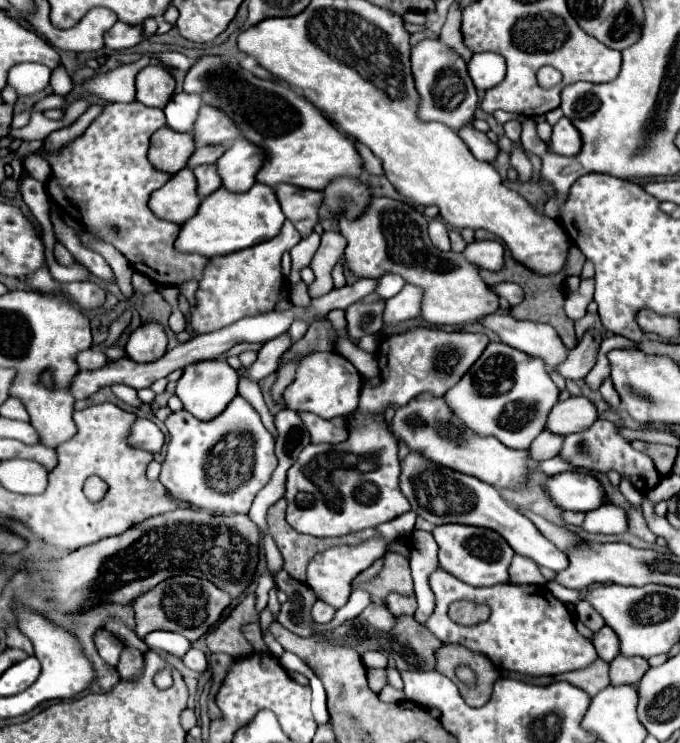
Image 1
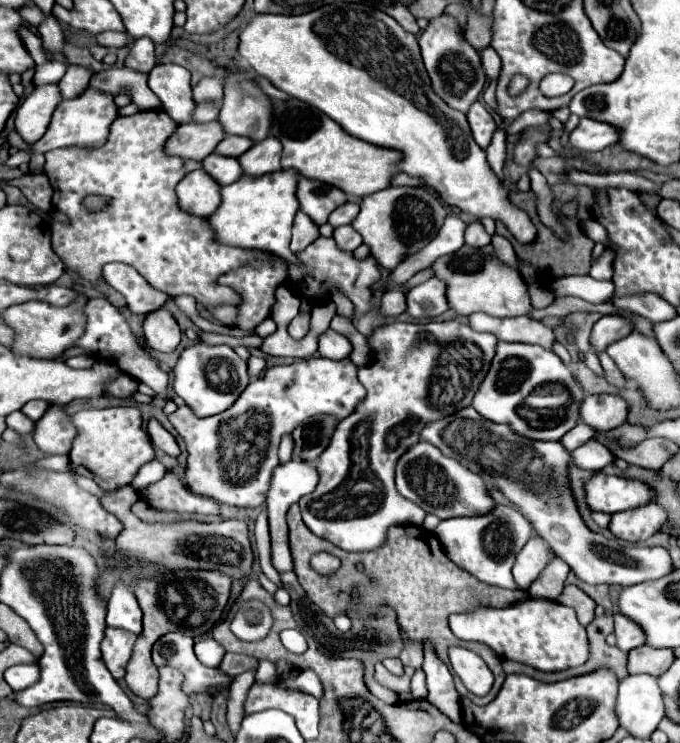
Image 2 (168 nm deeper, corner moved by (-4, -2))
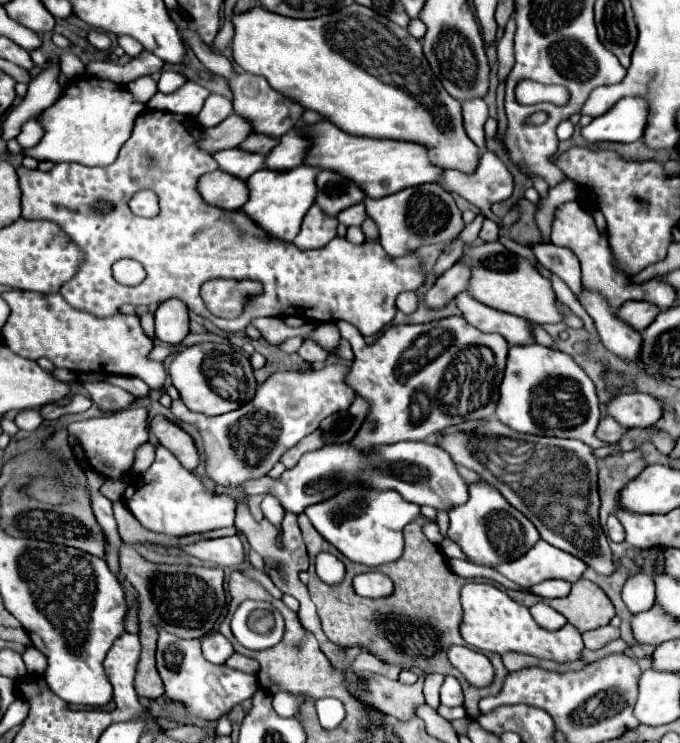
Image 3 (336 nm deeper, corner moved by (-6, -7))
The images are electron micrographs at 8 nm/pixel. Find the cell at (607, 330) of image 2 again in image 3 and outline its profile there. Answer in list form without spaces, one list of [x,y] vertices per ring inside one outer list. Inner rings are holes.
[[[629,301],[617,309],[617,317],[621,321],[629,323],[637,331],[643,331],[645,327],[649,327],[649,323],[653,323],[657,313],[659,313],[659,309],[655,305],[643,303],[643,301]]]

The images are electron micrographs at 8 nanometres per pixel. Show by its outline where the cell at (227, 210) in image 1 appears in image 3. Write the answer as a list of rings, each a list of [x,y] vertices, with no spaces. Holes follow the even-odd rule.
[[[299,165],[299,167],[295,167],[291,171],[283,171],[283,173],[269,171],[269,169],[261,169],[261,171],[253,173],[247,179],[249,201],[241,207],[241,211],[245,211],[245,215],[249,215],[249,219],[253,219],[253,223],[257,223],[269,237],[281,239],[285,243],[293,243],[293,239],[299,233],[303,215],[313,205],[317,171],[319,169],[315,169],[315,167]]]

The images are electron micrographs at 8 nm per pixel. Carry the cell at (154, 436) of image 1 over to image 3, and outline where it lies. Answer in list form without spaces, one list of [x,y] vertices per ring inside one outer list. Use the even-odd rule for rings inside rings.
[[[153,417],[149,423],[149,431],[159,439],[163,447],[167,447],[179,459],[179,463],[185,469],[193,471],[197,467],[199,455],[193,445],[193,439],[185,431],[181,431],[177,425],[167,421],[165,417]]]

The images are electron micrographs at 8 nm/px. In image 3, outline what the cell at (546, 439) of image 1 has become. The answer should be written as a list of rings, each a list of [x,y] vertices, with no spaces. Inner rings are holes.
[[[611,417],[601,419],[597,425],[597,439],[605,441],[605,443],[617,443],[623,433],[625,433],[625,427],[615,423]]]

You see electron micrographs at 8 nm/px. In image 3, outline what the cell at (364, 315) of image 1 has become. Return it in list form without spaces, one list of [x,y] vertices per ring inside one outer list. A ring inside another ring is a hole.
[[[413,291],[401,293],[397,297],[397,309],[403,311],[403,313],[413,313],[417,309],[417,297],[415,297],[415,293]]]

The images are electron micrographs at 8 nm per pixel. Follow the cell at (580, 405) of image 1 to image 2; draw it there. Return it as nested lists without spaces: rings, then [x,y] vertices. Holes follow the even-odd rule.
[[[613,394],[587,396],[583,400],[581,422],[595,426],[595,430],[599,430],[599,432],[607,432],[621,424],[627,424],[629,408],[631,408],[631,404],[621,396],[613,396]]]

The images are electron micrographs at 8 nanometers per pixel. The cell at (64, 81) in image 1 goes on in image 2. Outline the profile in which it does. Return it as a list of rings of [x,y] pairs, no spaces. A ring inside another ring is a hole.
[[[19,26],[17,32],[19,32],[19,36],[21,36],[21,40],[23,40],[25,48],[27,48],[27,52],[29,52],[31,58],[35,60],[35,64],[45,64],[45,62],[49,62],[49,56],[47,56],[47,52],[43,50],[41,38],[39,38],[35,32],[31,32],[27,26]]]

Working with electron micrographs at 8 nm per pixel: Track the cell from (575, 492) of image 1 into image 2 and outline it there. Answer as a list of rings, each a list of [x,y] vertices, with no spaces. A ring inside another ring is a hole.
[[[603,472],[587,480],[585,492],[591,510],[607,512],[607,514],[633,510],[651,504],[655,498],[655,490],[643,480],[607,476]]]

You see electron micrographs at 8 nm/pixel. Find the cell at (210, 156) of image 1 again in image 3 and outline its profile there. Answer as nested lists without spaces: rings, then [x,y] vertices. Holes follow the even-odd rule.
[[[251,133],[251,135],[239,145],[239,149],[249,151],[249,153],[261,153],[261,155],[267,155],[275,145],[277,145],[277,139],[269,139],[267,135]]]

